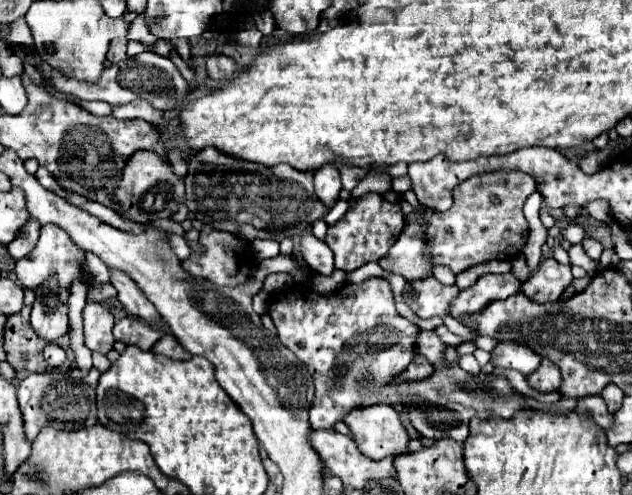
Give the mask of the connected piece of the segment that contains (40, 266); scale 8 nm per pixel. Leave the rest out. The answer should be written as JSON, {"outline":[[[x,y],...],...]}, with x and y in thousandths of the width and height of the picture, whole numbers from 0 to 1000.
{"outline":[[[73,453],[66,457],[63,465],[63,481],[60,481],[60,493],[54,497],[54,505],[47,509],[47,517],[35,521],[25,529],[25,562],[35,578],[41,582],[57,582],[63,578],[66,570],[73,570],[76,562],[89,562],[92,566],[92,578],[101,578],[101,582],[111,582],[114,566],[120,566],[123,558],[130,558],[130,537],[136,529],[136,509],[130,501],[123,501],[111,477],[89,453]]]}

